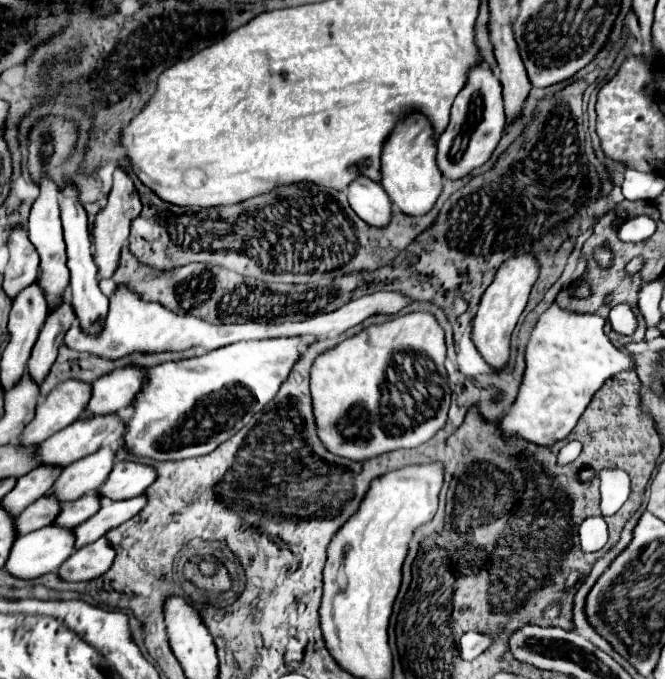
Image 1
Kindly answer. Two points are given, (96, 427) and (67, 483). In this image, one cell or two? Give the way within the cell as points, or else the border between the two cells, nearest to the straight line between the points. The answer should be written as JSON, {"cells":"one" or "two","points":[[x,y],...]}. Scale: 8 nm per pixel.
{"cells":"two","points":[[62,469],[73,465],[80,458],[94,455],[104,447],[110,447],[113,453],[116,454]]}

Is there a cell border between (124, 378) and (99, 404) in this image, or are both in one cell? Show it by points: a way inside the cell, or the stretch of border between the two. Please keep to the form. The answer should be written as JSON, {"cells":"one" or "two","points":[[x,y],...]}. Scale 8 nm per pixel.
{"cells":"one","points":[[103,404]]}

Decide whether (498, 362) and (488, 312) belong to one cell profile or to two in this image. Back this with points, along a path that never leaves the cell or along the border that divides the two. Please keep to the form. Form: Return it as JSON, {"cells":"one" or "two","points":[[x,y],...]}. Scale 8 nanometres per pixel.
{"cells":"one","points":[[497,336]]}

